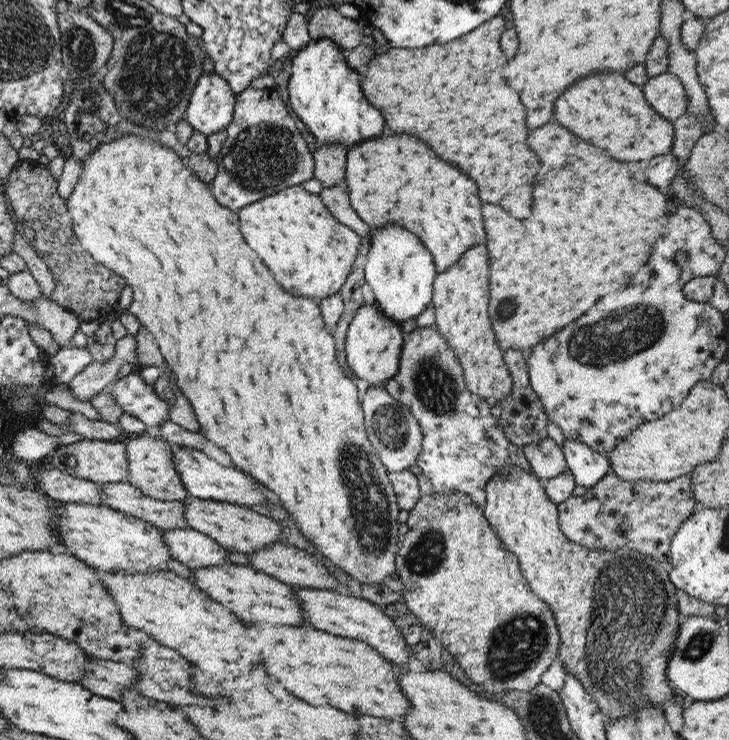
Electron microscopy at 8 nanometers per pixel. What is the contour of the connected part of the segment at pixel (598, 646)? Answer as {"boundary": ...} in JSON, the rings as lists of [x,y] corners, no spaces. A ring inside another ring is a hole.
{"boundary":[[[517,466],[508,467],[504,469],[497,477],[489,480],[489,483],[485,487],[486,498],[483,507],[481,508],[483,518],[487,520],[487,524],[491,526],[491,530],[495,532],[495,536],[501,540],[501,544],[505,544],[505,548],[509,552],[515,554],[519,562],[519,570],[521,575],[529,586],[529,589],[541,602],[545,602],[549,608],[551,608],[551,614],[553,614],[553,620],[557,626],[557,632],[559,632],[559,648],[556,656],[559,657],[564,670],[569,672],[571,676],[575,676],[581,686],[585,688],[585,692],[591,695],[591,698],[595,700],[599,711],[603,714],[604,718],[621,718],[621,716],[627,716],[643,706],[663,706],[665,700],[676,696],[673,690],[667,686],[667,679],[665,676],[665,670],[667,669],[667,660],[671,657],[673,652],[673,642],[675,642],[675,636],[677,636],[677,630],[679,630],[679,624],[682,617],[677,612],[676,604],[676,588],[673,587],[667,579],[668,563],[659,563],[651,559],[651,556],[645,554],[639,554],[639,552],[633,552],[629,548],[617,548],[617,550],[587,550],[582,546],[577,546],[573,542],[569,542],[563,532],[559,528],[559,520],[557,520],[556,505],[550,502],[545,494],[544,488],[538,482],[538,478],[535,477],[530,470],[523,471]]]}

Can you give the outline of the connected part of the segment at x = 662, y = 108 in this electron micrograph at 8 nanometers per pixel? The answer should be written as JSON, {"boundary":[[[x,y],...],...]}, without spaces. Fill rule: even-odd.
{"boundary":[[[666,70],[657,76],[648,77],[641,86],[641,92],[649,106],[670,123],[685,112],[687,102],[683,86],[676,76]]]}

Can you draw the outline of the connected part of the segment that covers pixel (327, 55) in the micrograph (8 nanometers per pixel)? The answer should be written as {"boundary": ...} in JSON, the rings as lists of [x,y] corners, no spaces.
{"boundary":[[[327,38],[310,40],[290,60],[291,73],[286,93],[289,108],[317,143],[339,144],[347,150],[353,144],[379,136],[383,130],[383,118],[365,102],[359,88],[362,71],[351,70],[345,62],[345,54]]]}

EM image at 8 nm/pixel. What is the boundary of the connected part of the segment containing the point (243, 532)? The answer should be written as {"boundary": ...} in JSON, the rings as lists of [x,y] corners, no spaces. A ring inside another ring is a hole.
{"boundary":[[[189,495],[182,501],[182,512],[187,527],[209,536],[223,548],[242,552],[244,554],[253,553],[253,551],[282,541],[281,528],[279,523],[275,522],[261,510],[228,504],[227,502],[201,500]]]}

